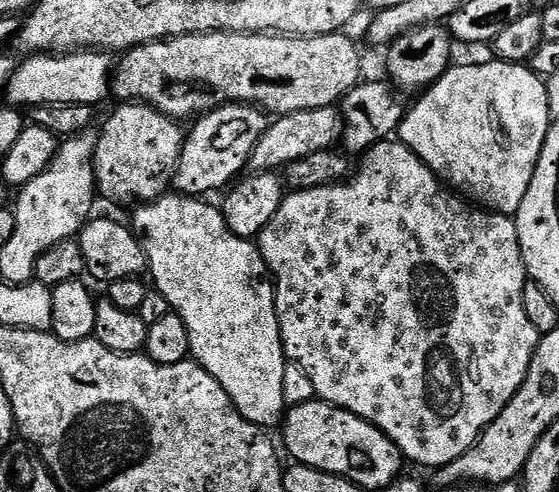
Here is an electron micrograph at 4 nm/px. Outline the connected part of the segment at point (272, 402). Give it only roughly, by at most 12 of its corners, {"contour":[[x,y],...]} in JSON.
{"contour":[[196,195],[130,220],[191,356],[261,427],[286,416],[260,246]]}

